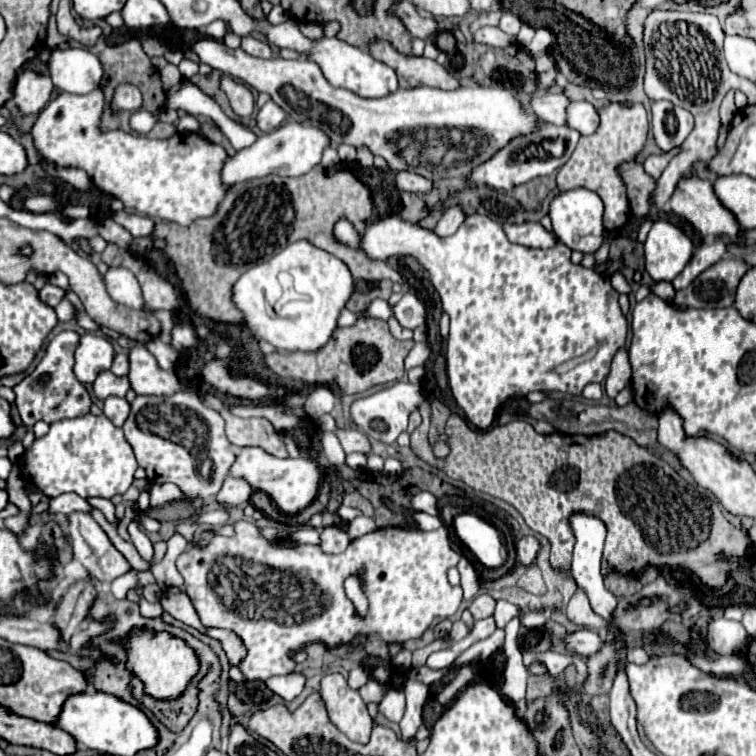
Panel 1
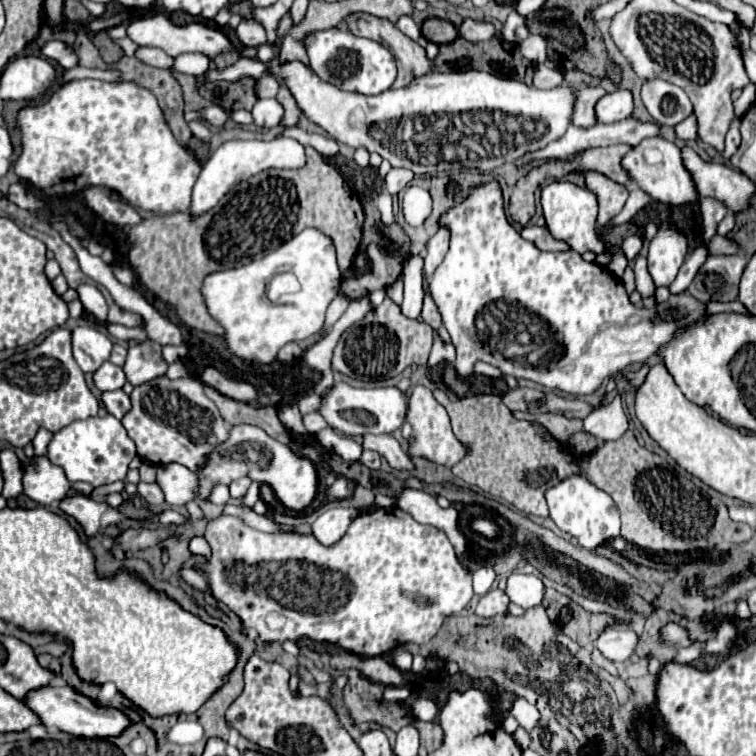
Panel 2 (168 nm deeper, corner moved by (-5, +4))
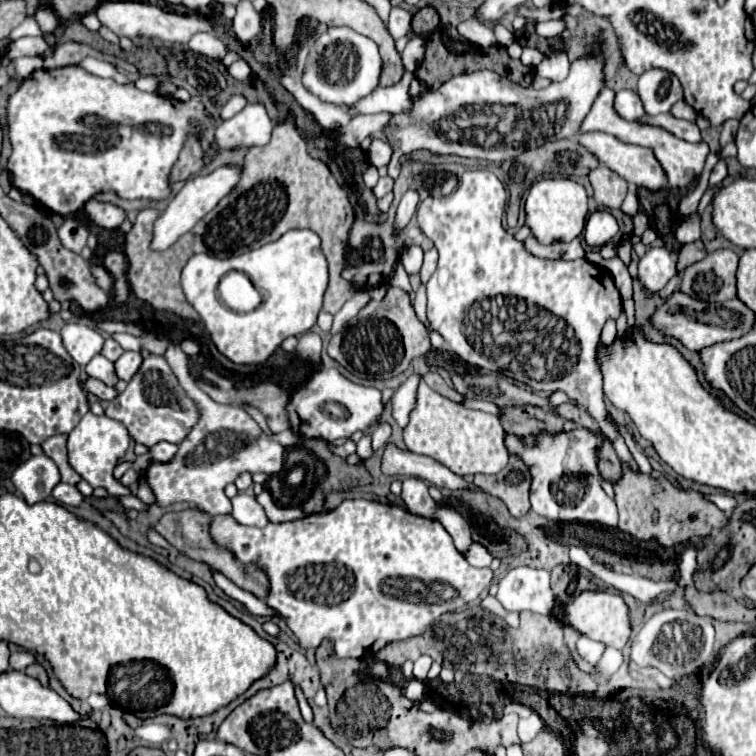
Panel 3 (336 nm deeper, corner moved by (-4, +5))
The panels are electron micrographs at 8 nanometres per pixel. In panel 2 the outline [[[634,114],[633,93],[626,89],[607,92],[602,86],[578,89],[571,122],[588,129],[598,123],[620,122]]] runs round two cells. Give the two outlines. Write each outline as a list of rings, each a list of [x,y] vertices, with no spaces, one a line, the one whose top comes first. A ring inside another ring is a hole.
[[[583,86],[578,89],[576,102],[574,102],[574,111],[571,122],[574,126],[588,129],[598,124],[595,113],[595,106],[600,98],[606,94],[606,89],[602,86],[588,87]]]
[[[614,89],[606,92],[603,98],[597,101],[595,113],[598,123],[612,124],[620,122],[634,114],[633,93],[626,89]]]

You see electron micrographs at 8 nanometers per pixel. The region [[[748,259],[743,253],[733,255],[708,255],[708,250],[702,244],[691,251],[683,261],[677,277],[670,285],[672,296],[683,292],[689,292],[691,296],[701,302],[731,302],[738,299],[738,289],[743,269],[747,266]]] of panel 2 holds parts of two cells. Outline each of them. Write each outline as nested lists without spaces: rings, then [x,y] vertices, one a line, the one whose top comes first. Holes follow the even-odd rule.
[[[703,244],[688,253],[686,260],[683,261],[677,273],[677,277],[675,277],[675,280],[673,280],[673,283],[670,285],[670,294],[672,294],[672,296],[686,292],[707,257],[708,250],[706,250]]]
[[[743,253],[708,255],[686,292],[706,303],[737,300],[740,279],[747,262]]]

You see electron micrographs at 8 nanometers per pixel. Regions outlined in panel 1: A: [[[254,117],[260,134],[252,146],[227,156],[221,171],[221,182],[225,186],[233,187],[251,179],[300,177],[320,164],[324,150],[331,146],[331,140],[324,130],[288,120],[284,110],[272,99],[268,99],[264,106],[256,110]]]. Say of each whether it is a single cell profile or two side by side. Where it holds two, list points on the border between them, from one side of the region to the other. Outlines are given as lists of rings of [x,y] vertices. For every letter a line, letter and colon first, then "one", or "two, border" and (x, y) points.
A: two, border (287, 120), (275, 129), (260, 134)

